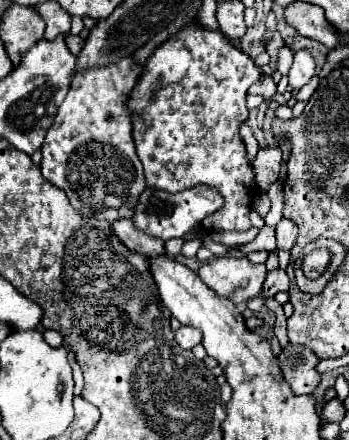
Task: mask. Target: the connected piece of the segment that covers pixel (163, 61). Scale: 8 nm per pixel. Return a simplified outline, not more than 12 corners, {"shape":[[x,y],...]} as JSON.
{"shape":[[181,28],[129,110],[147,186],[217,188],[205,230],[249,230],[239,126],[255,62]]}

